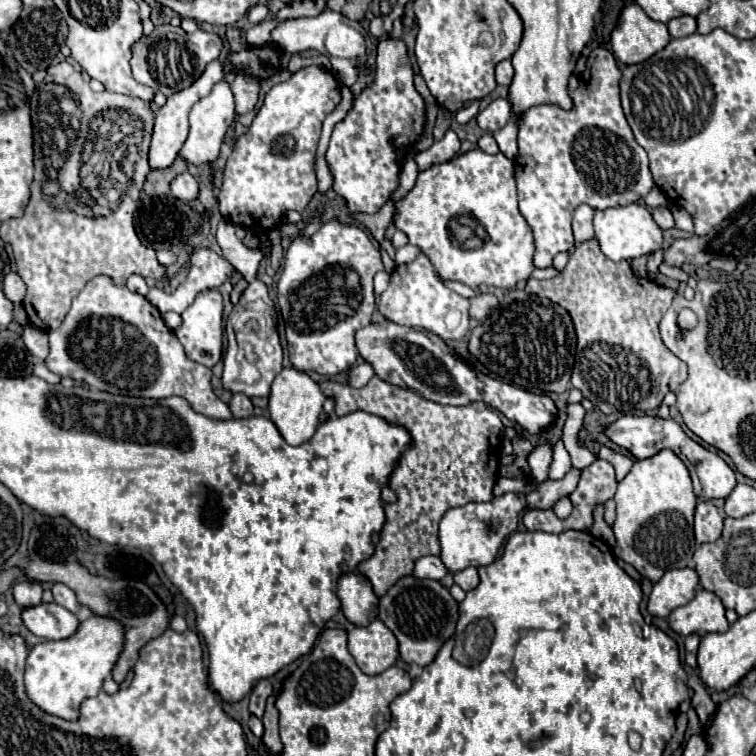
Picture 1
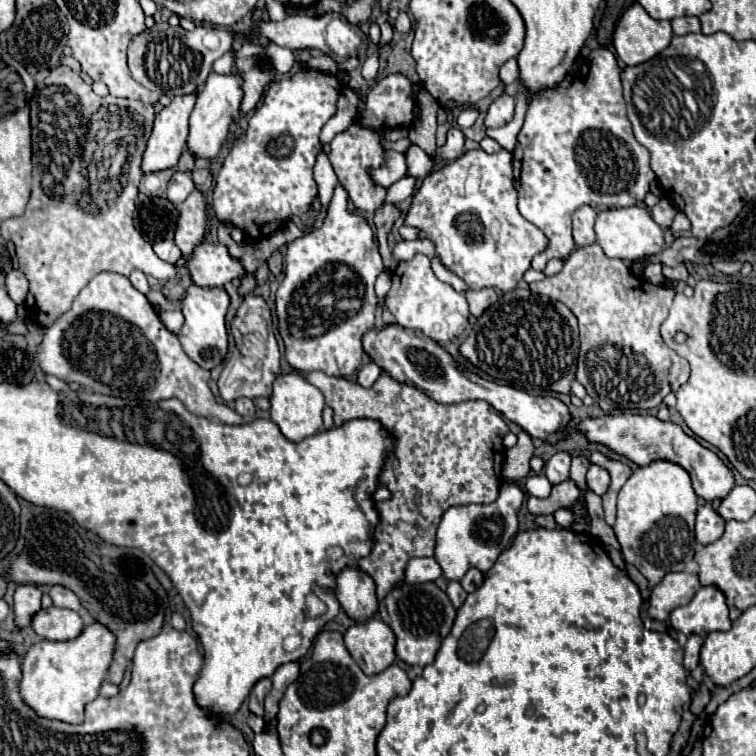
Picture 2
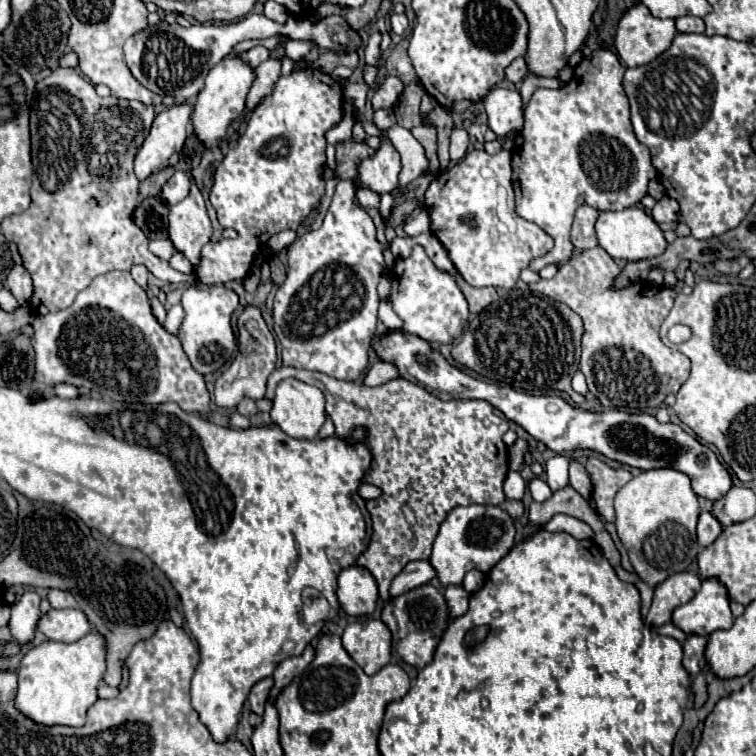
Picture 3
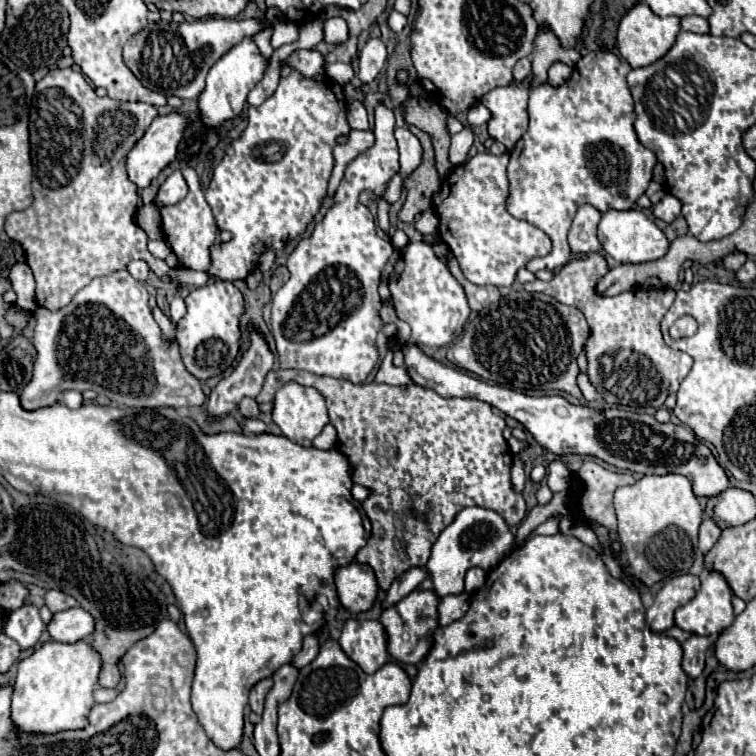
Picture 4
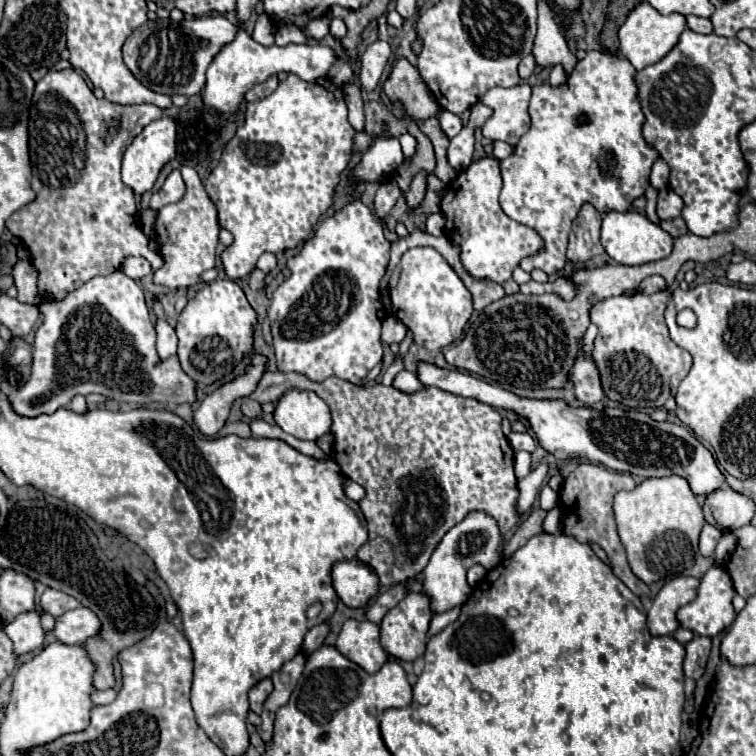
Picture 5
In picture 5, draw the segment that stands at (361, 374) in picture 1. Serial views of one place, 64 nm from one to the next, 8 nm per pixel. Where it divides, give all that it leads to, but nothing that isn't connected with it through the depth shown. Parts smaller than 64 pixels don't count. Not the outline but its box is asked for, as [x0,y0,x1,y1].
[394,370,424,392]

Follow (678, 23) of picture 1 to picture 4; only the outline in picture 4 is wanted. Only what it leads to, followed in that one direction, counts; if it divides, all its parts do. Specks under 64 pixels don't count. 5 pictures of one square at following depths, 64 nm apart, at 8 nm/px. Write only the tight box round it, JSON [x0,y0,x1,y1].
[680,16,708,34]

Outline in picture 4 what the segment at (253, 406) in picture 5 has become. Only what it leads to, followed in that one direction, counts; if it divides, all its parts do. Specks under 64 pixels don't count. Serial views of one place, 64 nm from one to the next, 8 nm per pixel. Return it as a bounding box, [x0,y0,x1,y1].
[238,398,260,418]

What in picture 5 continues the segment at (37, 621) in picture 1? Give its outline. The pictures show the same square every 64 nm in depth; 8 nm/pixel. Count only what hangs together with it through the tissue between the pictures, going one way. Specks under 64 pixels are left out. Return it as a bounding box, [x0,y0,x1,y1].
[52,606,100,644]

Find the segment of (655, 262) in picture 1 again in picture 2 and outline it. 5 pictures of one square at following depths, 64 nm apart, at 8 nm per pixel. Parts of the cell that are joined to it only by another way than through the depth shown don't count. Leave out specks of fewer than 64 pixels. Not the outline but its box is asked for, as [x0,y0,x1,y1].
[644,263,665,284]

